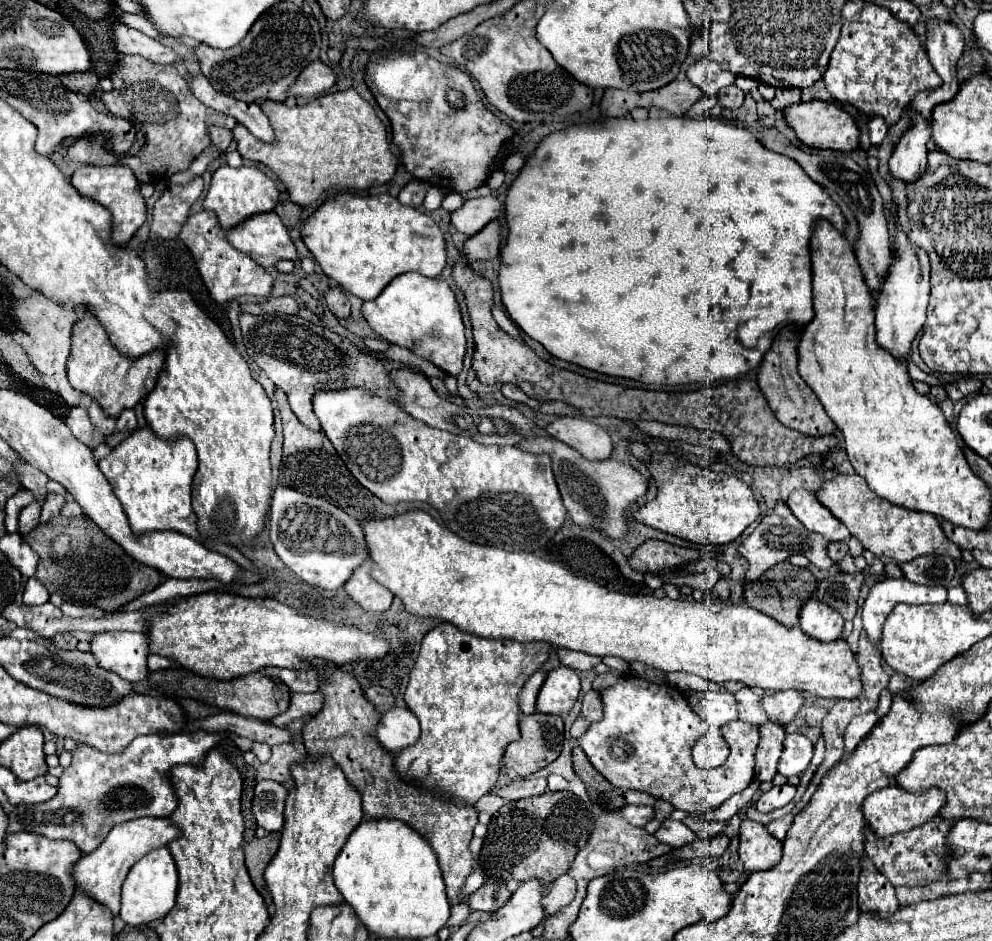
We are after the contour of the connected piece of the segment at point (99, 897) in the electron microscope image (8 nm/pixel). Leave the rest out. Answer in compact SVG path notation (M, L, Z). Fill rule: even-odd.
M144 817L144 819L136 819L136 821L128 821L124 825L118 825L116 829L112 829L112 833L108 833L108 837L102 841L100 849L96 849L92 855L84 855L74 865L72 877L76 883L76 891L80 891L82 895L88 895L96 903L108 907L112 911L112 915L116 917L120 911L120 887L122 887L130 867L138 859L142 859L146 853L150 853L152 849L158 849L160 845L170 843L178 835L180 835L178 827L172 825L168 819Z

